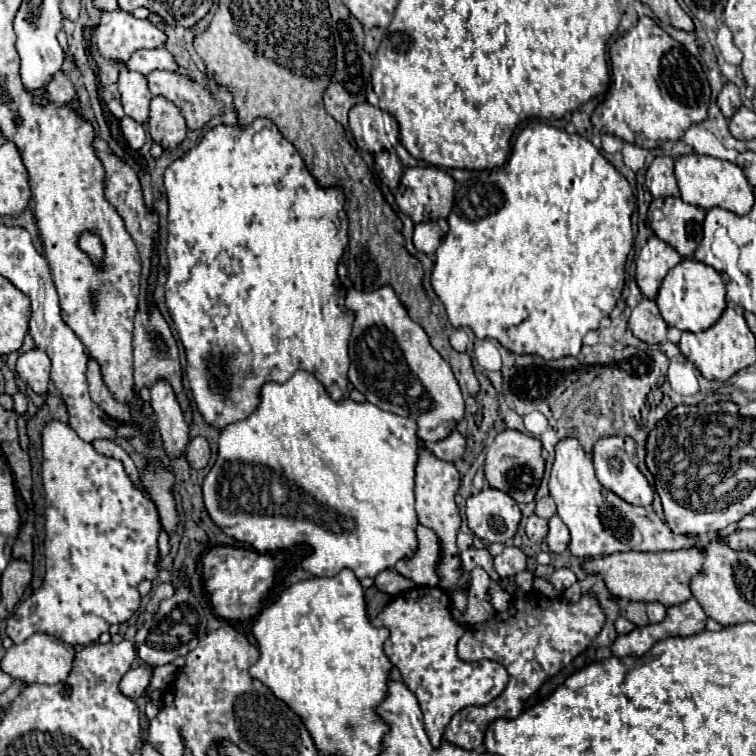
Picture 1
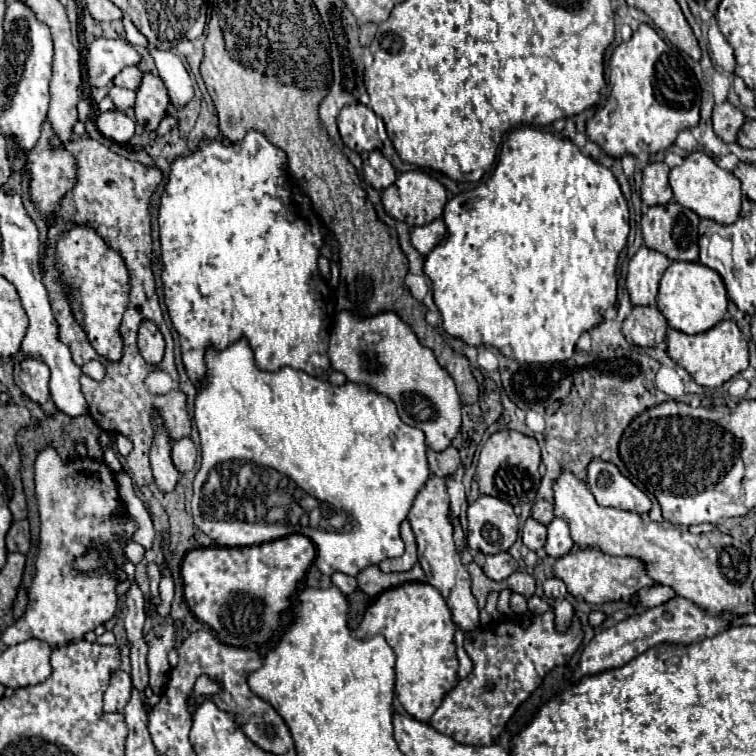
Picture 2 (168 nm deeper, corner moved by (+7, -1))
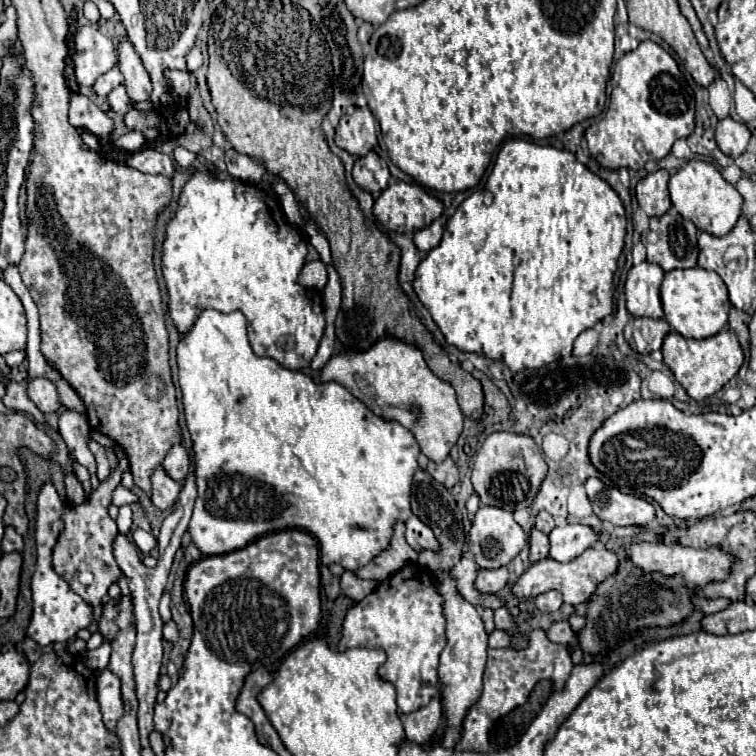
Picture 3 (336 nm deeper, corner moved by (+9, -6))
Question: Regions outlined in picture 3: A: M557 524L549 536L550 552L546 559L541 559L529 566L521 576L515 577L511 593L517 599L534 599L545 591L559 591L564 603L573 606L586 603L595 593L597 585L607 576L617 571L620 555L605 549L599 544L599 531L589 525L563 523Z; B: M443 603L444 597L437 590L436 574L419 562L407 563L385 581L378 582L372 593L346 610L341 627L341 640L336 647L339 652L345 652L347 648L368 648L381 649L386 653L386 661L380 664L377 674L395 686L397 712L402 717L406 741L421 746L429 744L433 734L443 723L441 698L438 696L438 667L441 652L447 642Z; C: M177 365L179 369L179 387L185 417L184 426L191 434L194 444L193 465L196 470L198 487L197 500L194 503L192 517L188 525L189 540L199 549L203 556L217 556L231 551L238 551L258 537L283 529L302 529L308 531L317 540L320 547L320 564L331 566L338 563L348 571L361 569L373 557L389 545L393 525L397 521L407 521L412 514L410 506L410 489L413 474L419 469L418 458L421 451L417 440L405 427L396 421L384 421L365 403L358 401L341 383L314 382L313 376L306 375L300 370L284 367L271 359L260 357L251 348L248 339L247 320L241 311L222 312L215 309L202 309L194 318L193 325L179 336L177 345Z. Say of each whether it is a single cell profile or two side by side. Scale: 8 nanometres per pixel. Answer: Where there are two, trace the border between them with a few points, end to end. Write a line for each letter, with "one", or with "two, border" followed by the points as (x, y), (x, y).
A: two, border (599, 544), (585, 548), (577, 556), (566, 562), (561, 562), (549, 556)
B: two, border (437, 696), (435, 695), (424, 706), (402, 717)
C: one

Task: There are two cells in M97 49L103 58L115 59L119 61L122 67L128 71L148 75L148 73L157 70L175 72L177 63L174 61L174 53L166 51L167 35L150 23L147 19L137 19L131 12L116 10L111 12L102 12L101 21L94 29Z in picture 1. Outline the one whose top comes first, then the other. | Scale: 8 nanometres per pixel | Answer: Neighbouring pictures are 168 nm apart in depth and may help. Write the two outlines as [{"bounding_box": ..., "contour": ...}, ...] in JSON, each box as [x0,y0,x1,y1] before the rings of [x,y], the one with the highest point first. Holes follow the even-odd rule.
[{"bounding_box":[94,10,167,64],"contour":[[[122,10],[102,12],[94,33],[97,49],[103,58],[115,59],[120,64],[134,51],[167,45],[167,35],[162,29],[150,20],[137,19],[131,12]]]},{"bounding_box":[121,46,177,75],"contour":[[[161,46],[153,49],[141,49],[134,51],[131,57],[121,64],[128,71],[148,75],[157,70],[175,72],[177,63],[174,61],[174,53],[166,51],[168,47]]]}]

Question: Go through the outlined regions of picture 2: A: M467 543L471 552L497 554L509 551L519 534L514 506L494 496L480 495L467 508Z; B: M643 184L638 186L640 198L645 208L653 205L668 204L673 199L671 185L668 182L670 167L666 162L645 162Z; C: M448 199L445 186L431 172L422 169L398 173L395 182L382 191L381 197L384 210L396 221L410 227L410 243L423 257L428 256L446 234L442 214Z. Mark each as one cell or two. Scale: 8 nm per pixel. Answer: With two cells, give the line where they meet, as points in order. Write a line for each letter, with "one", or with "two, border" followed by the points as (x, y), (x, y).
A: one
B: one
C: two, border (441, 218), (435, 218), (429, 223), (416, 225), (410, 229)

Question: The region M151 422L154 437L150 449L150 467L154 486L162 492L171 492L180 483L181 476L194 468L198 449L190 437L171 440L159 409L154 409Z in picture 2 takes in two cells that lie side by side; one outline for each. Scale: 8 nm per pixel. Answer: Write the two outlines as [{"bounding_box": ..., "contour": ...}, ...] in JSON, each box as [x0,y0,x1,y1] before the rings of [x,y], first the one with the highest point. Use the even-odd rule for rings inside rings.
[{"bounding_box":[150,409,181,492],"contour":[[[154,409],[151,415],[154,437],[150,449],[150,467],[152,468],[154,486],[162,492],[171,492],[180,483],[181,475],[173,465],[171,450],[174,440],[165,428],[163,415]]]},{"bounding_box":[171,437,198,476],"contour":[[[183,437],[181,440],[174,441],[171,450],[173,465],[182,476],[185,472],[190,472],[198,458],[197,447],[190,437]]]}]

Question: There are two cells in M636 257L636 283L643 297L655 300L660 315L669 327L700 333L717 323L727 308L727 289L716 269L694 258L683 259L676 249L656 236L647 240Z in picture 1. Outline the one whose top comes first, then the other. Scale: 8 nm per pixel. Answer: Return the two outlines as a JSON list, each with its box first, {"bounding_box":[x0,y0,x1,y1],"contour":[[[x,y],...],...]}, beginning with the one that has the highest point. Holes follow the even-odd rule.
[{"bounding_box":[636,236,683,300],"contour":[[[656,236],[647,240],[636,257],[636,283],[643,297],[651,300],[655,300],[658,296],[664,276],[683,259],[676,249]]]},{"bounding_box":[655,258,726,333],"contour":[[[694,258],[682,259],[664,276],[655,302],[669,327],[677,327],[682,332],[700,333],[717,323],[726,310],[726,293],[722,275],[716,269],[695,261]]]}]

